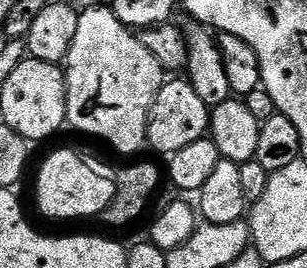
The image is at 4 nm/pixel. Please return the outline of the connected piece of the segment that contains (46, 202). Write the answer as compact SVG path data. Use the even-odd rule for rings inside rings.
M57 150L41 166L37 174L37 206L49 218L69 222L72 218L96 219L111 204L116 181L101 170L96 170L85 158L73 150Z

